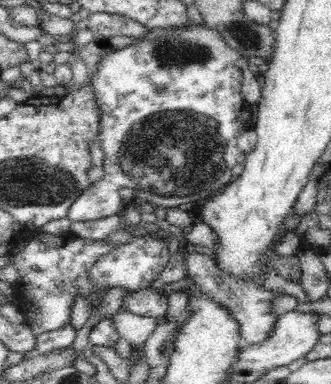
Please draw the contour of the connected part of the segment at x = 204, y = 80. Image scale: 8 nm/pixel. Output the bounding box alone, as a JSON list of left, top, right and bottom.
[68,24,252,222]

